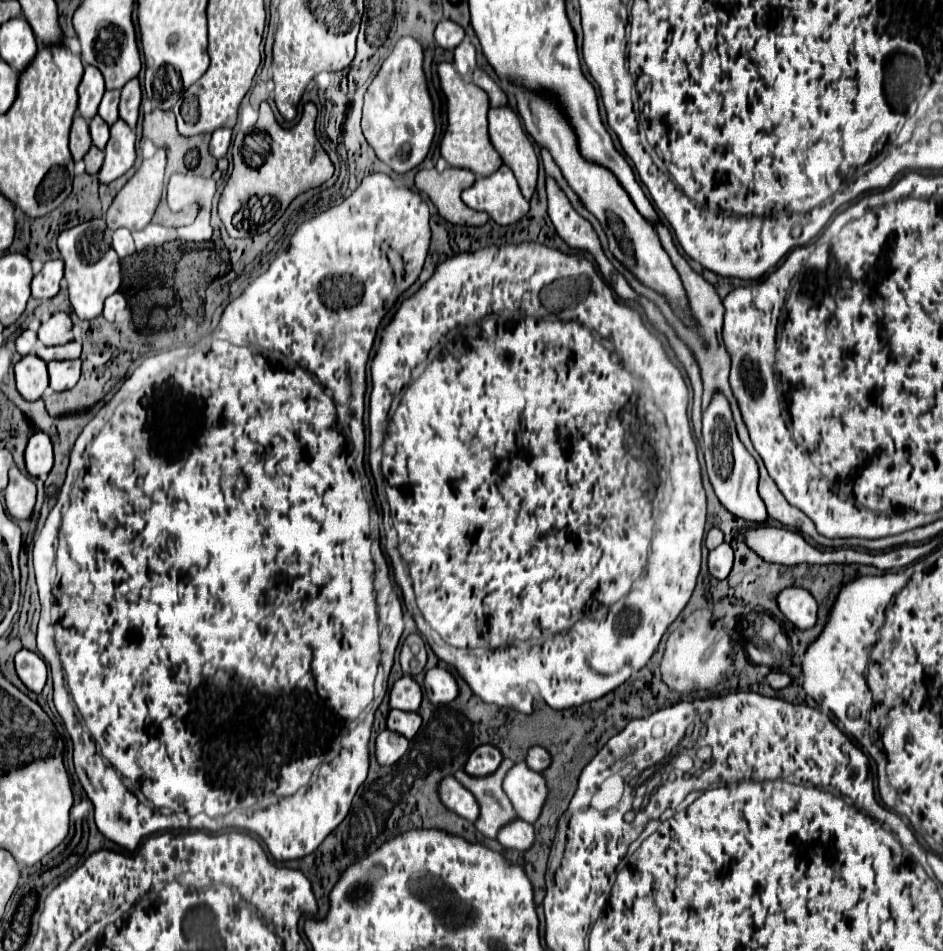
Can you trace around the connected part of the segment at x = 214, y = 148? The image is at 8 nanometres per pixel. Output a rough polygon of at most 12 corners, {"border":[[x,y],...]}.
{"border":[[218,128],[212,134],[210,152],[224,158],[232,130]]}

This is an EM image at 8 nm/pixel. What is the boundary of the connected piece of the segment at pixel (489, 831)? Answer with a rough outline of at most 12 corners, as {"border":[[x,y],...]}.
{"border":[[504,760],[492,776],[472,778],[456,772],[480,804],[476,828],[496,838],[504,824],[518,818],[502,790],[512,768]]}

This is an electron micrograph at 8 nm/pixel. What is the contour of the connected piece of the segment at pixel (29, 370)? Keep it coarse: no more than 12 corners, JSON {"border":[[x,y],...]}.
{"border":[[34,352],[14,364],[22,398],[38,400],[48,388],[46,362]]}

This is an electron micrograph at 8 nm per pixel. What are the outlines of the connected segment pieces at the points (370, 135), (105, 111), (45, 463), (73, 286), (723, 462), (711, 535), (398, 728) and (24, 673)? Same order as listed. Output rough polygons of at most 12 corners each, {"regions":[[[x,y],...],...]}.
{"regions":[[[396,42],[364,94],[362,132],[404,174],[434,130],[422,46]],[[108,90],[98,114],[108,126],[118,120],[120,90]],[[36,432],[26,446],[30,476],[46,480],[54,464],[48,434]],[[94,218],[58,236],[70,304],[102,314],[120,262]],[[724,394],[702,412],[702,452],[722,506],[766,522],[758,464]],[[718,528],[706,534],[706,548],[714,550],[724,542],[724,534]],[[390,710],[388,730],[412,738],[422,724],[418,712]],[[36,652],[16,654],[16,674],[28,690],[40,694],[48,668]]]}

